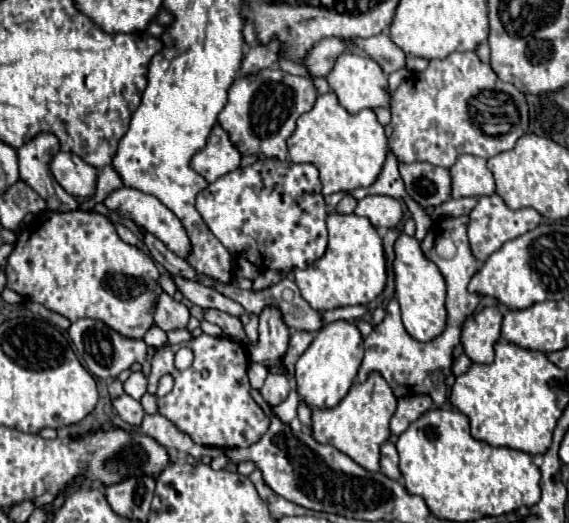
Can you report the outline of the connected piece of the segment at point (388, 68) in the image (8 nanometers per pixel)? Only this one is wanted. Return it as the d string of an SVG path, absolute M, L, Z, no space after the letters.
M380 33L370 39L352 39L352 43L358 45L358 49L364 51L368 57L372 57L386 75L406 67L404 51L392 45L392 39L388 37L388 33Z

